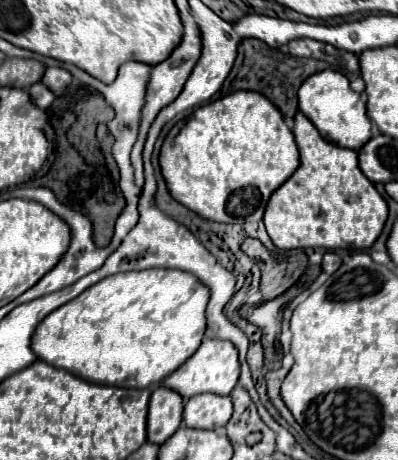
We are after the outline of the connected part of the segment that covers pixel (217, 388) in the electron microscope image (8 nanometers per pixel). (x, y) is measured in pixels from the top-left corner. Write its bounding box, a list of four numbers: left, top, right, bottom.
[162,339,240,401]

